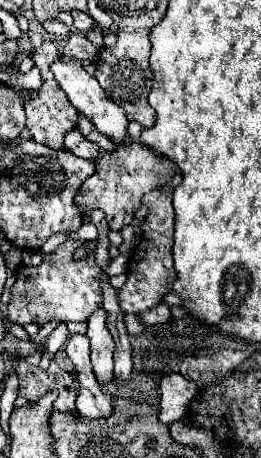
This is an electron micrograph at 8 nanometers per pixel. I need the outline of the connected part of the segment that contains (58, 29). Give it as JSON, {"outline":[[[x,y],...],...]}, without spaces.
{"outline":[[[56,19],[53,21],[47,20],[43,22],[43,27],[47,32],[52,33],[56,36],[62,35],[71,37],[71,32],[69,31],[69,28]]]}

